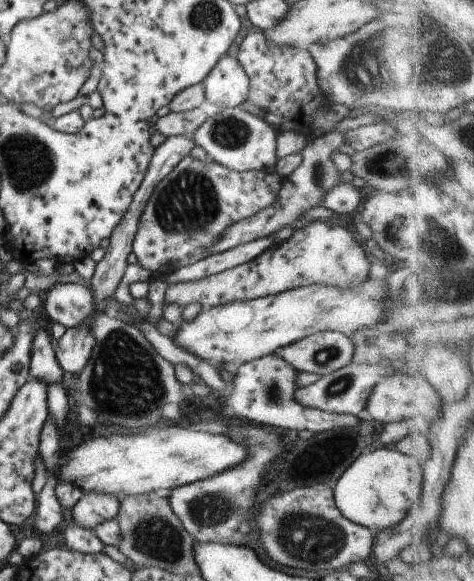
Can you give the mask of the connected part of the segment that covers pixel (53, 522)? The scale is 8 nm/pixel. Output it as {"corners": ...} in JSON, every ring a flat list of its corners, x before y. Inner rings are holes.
{"corners":[[47,469,47,479,44,488,38,496,36,510,36,527,42,534,49,534,63,519,64,509,61,508,55,495,55,486,60,482,57,469]]}

